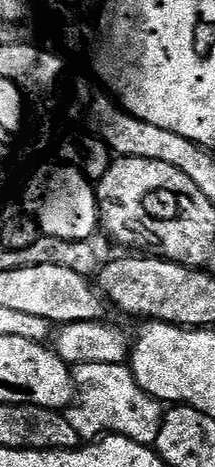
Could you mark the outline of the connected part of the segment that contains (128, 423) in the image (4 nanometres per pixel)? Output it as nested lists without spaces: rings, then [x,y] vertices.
[[[128,363],[79,364],[72,369],[72,374],[79,399],[67,415],[80,436],[100,438],[116,434],[130,436],[140,444],[156,445],[163,421],[162,405],[141,389]]]

